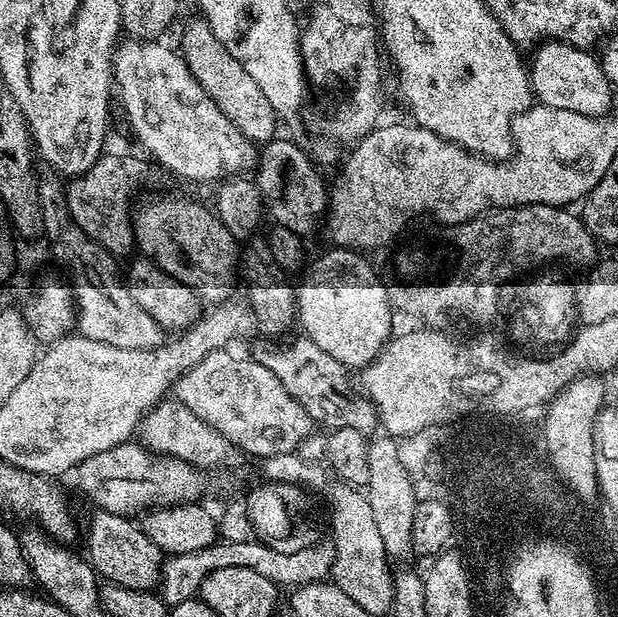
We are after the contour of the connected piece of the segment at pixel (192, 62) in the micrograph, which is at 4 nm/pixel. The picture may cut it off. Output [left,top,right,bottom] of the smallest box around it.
[181,24,276,142]

